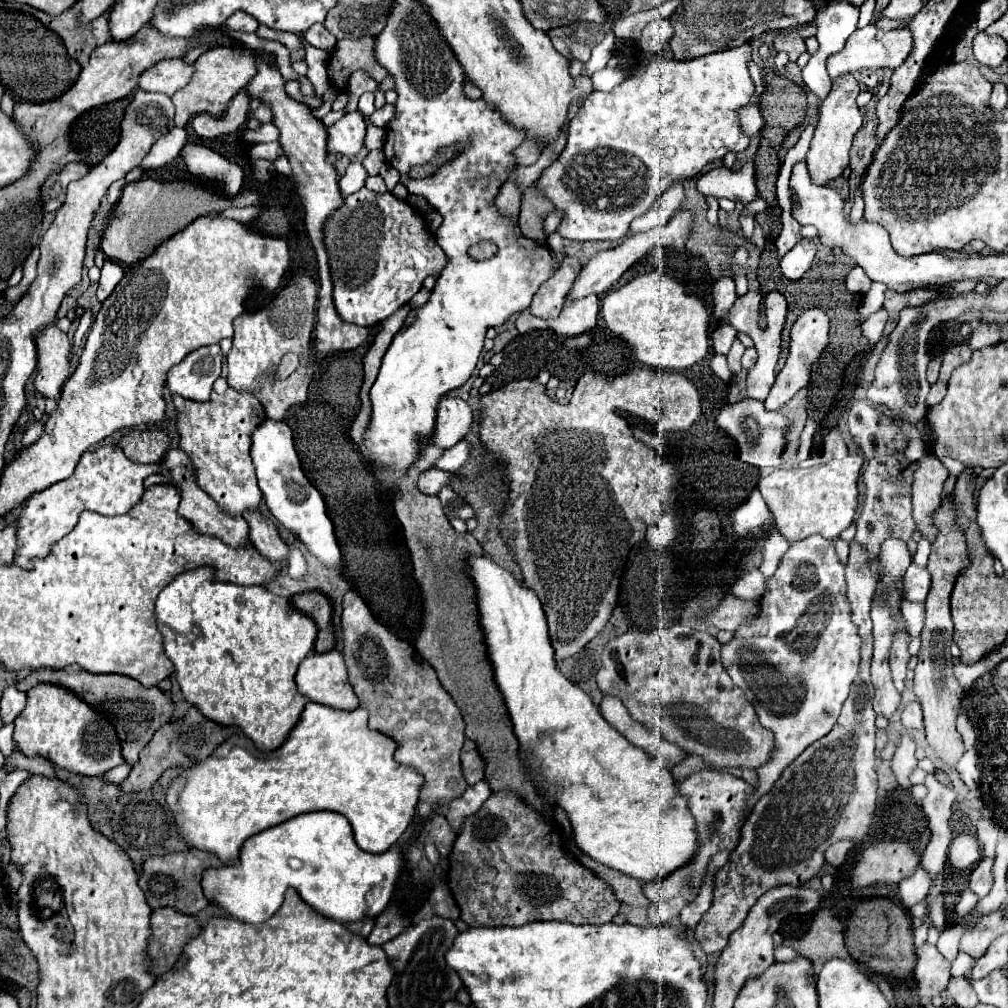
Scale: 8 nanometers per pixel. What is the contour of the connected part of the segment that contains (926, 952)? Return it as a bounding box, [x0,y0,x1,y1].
[914,944,951,998]

